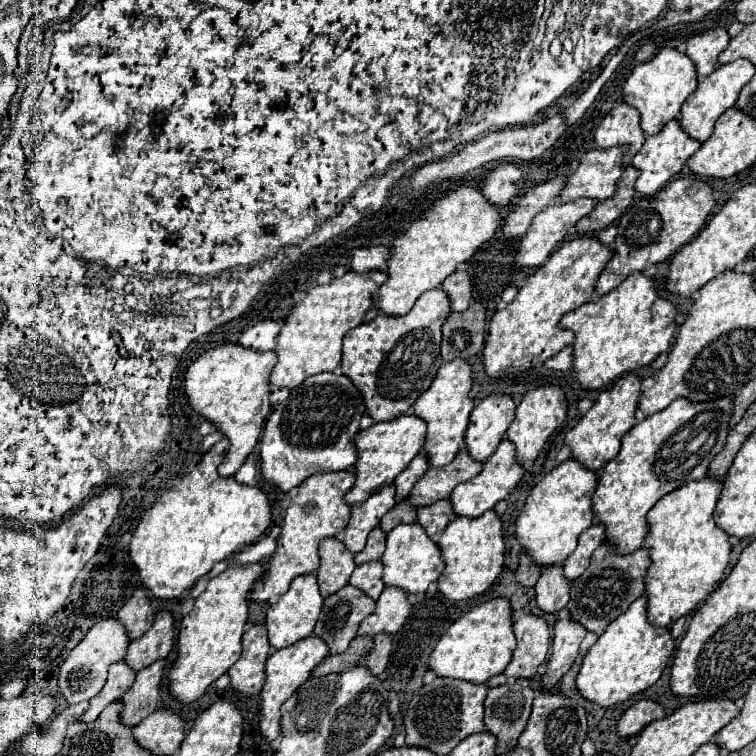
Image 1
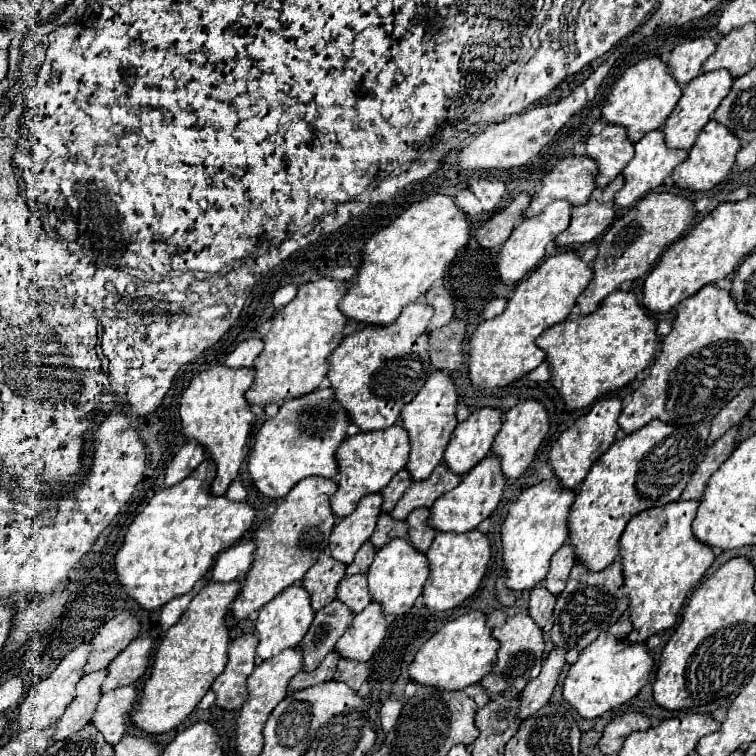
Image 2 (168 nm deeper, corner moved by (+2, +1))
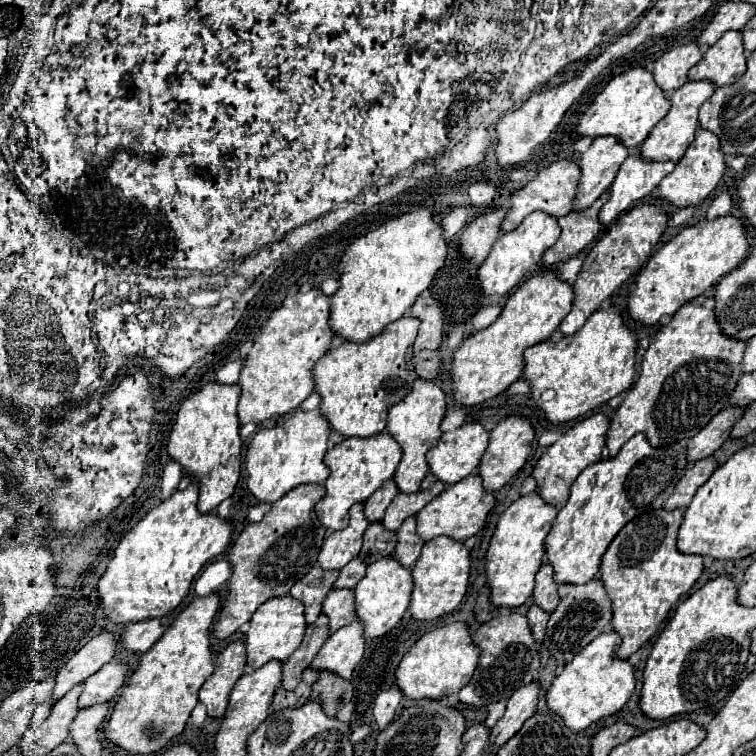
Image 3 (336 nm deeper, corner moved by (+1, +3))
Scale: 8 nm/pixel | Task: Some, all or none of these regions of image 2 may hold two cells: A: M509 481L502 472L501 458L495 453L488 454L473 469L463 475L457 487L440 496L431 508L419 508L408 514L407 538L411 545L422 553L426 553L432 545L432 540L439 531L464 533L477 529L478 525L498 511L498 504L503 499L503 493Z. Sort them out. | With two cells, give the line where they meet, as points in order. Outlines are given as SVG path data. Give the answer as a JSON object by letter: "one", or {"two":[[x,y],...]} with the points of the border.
{"A":{"two":[[430,508],[429,522],[438,532]]}}

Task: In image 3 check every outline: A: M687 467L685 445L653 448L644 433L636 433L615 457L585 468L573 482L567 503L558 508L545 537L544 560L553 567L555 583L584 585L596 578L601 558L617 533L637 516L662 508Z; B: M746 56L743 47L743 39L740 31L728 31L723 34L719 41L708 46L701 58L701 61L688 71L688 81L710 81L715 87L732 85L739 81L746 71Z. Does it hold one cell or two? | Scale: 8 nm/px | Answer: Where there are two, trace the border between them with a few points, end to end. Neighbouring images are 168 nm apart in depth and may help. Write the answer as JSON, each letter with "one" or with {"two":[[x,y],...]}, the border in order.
{"A":"one","B":"one"}

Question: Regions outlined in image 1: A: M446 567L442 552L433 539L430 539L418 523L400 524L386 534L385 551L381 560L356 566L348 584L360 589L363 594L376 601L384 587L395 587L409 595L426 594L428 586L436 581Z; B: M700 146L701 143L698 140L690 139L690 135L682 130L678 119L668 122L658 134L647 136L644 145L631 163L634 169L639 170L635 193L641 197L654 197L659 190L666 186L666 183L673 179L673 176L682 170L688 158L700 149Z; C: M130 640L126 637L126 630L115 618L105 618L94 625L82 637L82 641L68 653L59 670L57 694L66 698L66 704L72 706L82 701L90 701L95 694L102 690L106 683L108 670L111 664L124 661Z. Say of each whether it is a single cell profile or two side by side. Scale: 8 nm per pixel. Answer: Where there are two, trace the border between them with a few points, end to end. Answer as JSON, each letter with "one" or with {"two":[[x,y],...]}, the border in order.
{"A":{"two":[[381,560],[381,581],[385,586]]},"B":"one","C":"one"}

